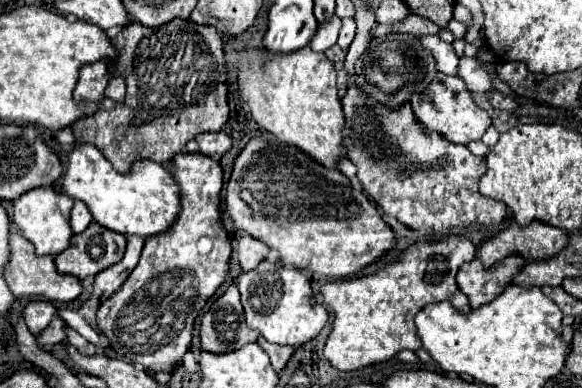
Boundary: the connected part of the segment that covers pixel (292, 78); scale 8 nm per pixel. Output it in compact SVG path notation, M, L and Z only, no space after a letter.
M262 47L236 55L244 59L238 75L242 97L248 101L260 129L272 133L280 143L306 153L316 163L336 169L338 161L346 159L346 149L342 147L344 113L336 95L336 71L326 55L314 53L310 47L294 51L294 55L278 55L270 63L262 63Z

